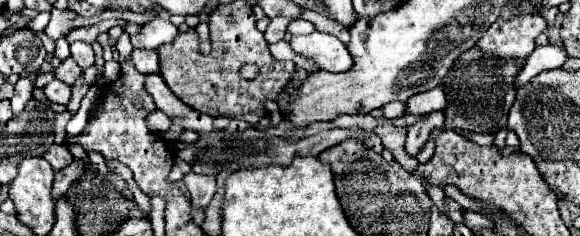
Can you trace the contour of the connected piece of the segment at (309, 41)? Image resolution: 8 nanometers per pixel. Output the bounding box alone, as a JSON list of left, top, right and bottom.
[291,31,353,73]

